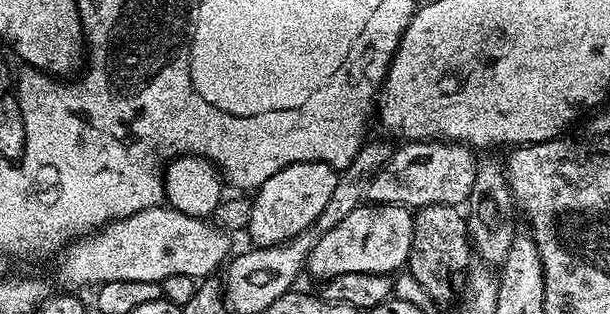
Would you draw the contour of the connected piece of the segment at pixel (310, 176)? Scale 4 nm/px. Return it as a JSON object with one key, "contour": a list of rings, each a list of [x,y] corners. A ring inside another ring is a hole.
{"contour":[[[296,162],[276,170],[268,182],[264,182],[253,193],[251,199],[251,220],[245,231],[250,234],[250,244],[255,248],[267,248],[296,238],[328,205],[333,190],[337,186],[339,173],[324,162]]]}

